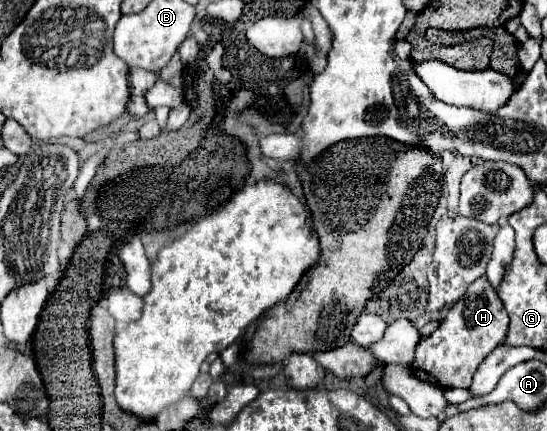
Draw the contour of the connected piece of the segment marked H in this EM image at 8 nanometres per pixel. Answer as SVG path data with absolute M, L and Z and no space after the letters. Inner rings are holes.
M478 278L466 296L458 300L440 326L426 338L422 338L416 346L414 360L410 364L410 372L422 380L440 388L470 388L472 376L480 364L480 360L490 354L490 348L506 340L508 332L508 312L504 310L502 300L496 292L486 284L486 278Z

